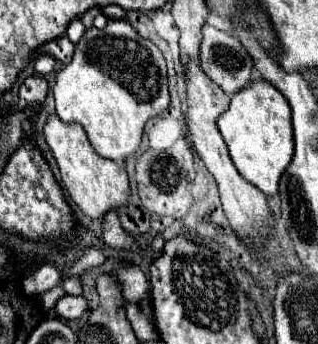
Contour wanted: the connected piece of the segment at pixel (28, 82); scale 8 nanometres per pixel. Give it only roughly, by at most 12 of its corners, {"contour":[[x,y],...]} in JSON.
{"contour":[[25,78],[19,86],[19,110],[41,106],[47,96],[47,80]]}

